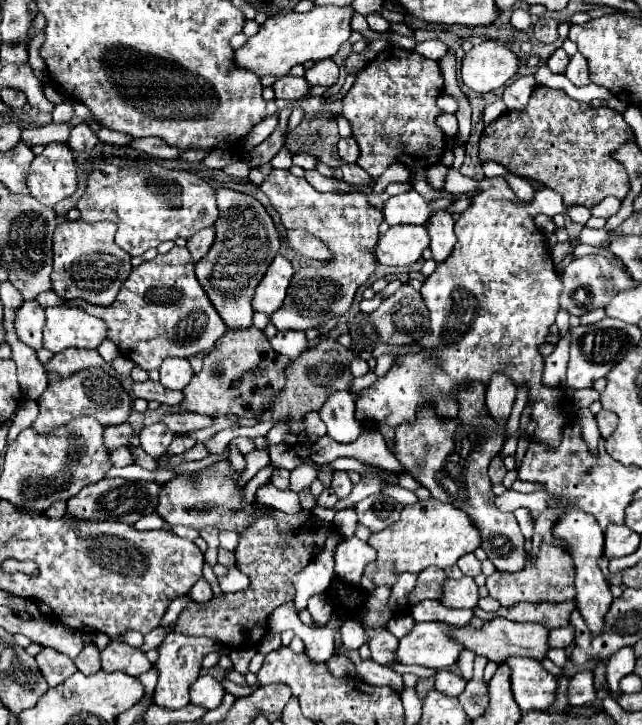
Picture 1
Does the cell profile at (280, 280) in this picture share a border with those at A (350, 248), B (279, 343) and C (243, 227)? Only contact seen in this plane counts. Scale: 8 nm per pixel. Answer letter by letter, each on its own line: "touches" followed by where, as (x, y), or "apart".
A: touches (285, 293)
B: apart
C: touches (261, 279)

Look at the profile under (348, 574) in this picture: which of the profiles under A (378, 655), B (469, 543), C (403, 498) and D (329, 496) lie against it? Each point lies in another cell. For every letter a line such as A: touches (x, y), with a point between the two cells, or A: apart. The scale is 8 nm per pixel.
A: apart
B: touches (375, 559)
C: apart
D: apart

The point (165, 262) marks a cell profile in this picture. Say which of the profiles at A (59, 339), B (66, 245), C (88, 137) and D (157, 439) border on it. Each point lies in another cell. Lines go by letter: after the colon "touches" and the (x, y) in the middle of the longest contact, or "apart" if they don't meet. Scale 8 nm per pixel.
A: touches (96, 317)
B: touches (114, 298)
C: apart
D: apart

